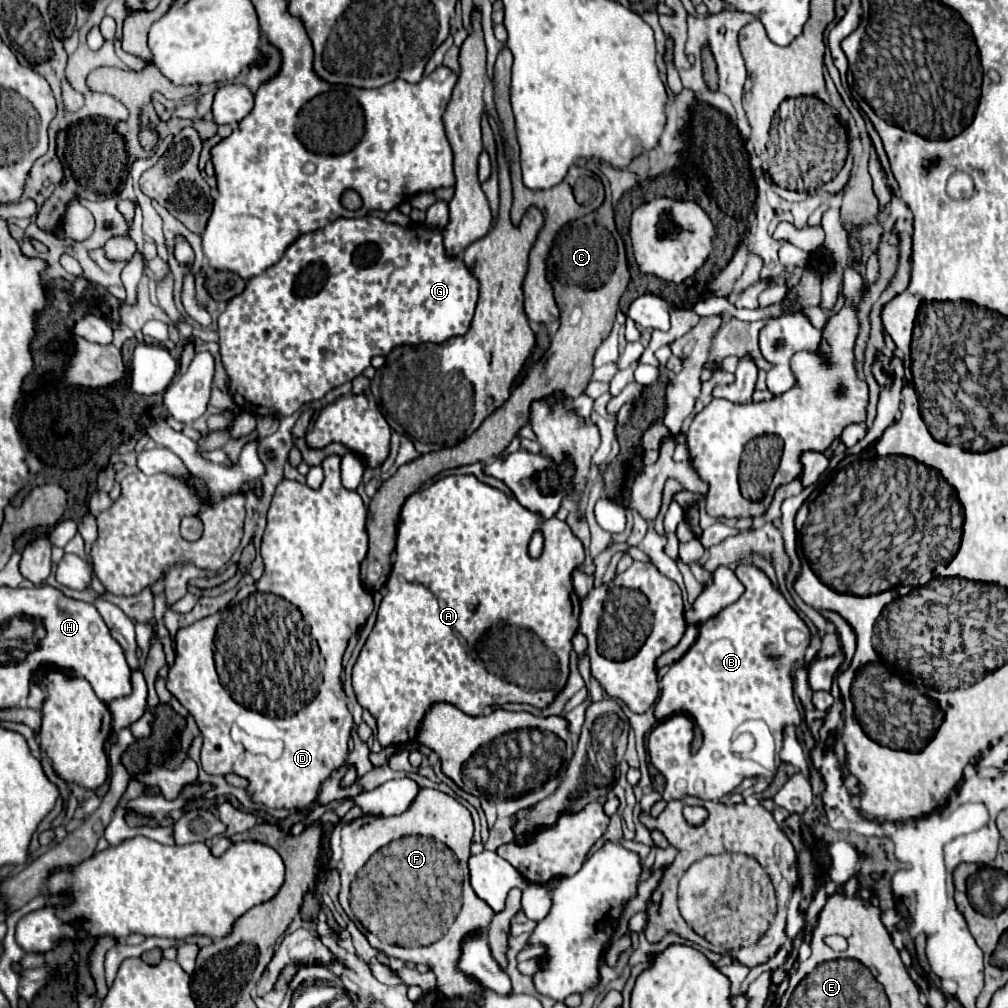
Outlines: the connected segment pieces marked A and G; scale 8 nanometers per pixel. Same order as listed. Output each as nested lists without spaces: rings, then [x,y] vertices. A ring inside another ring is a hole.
[[[452,474],[414,492],[404,502],[400,514],[396,560],[388,578],[388,592],[382,598],[378,620],[352,670],[356,700],[376,718],[380,746],[388,748],[414,740],[426,710],[434,702],[450,702],[468,716],[480,716],[486,706],[502,706],[506,702],[522,702],[538,710],[548,708],[556,698],[556,692],[550,688],[560,678],[556,656],[560,656],[560,662],[568,662],[572,638],[578,632],[572,572],[582,562],[582,542],[566,522],[558,518],[544,520],[540,514],[524,508],[514,496],[480,482],[472,474]],[[534,532],[542,532],[544,536],[548,532],[548,556],[530,558],[528,544]]]
[[[362,216],[362,218],[340,218],[332,224],[324,226],[322,230],[302,234],[282,256],[282,260],[268,270],[264,270],[260,276],[254,276],[248,280],[242,294],[232,298],[226,306],[226,310],[218,318],[218,344],[220,344],[220,356],[222,364],[226,368],[226,374],[230,378],[230,394],[236,404],[240,404],[242,412],[254,414],[254,416],[290,416],[296,412],[302,404],[322,398],[332,388],[354,380],[362,374],[364,368],[370,366],[370,360],[374,356],[386,356],[394,346],[400,344],[420,344],[420,342],[434,342],[442,344],[452,336],[466,334],[474,316],[474,308],[478,302],[478,278],[470,272],[470,268],[460,260],[460,256],[450,256],[444,248],[444,236],[442,230],[428,228],[424,224],[412,224],[412,226],[400,226],[384,222],[376,216]]]

